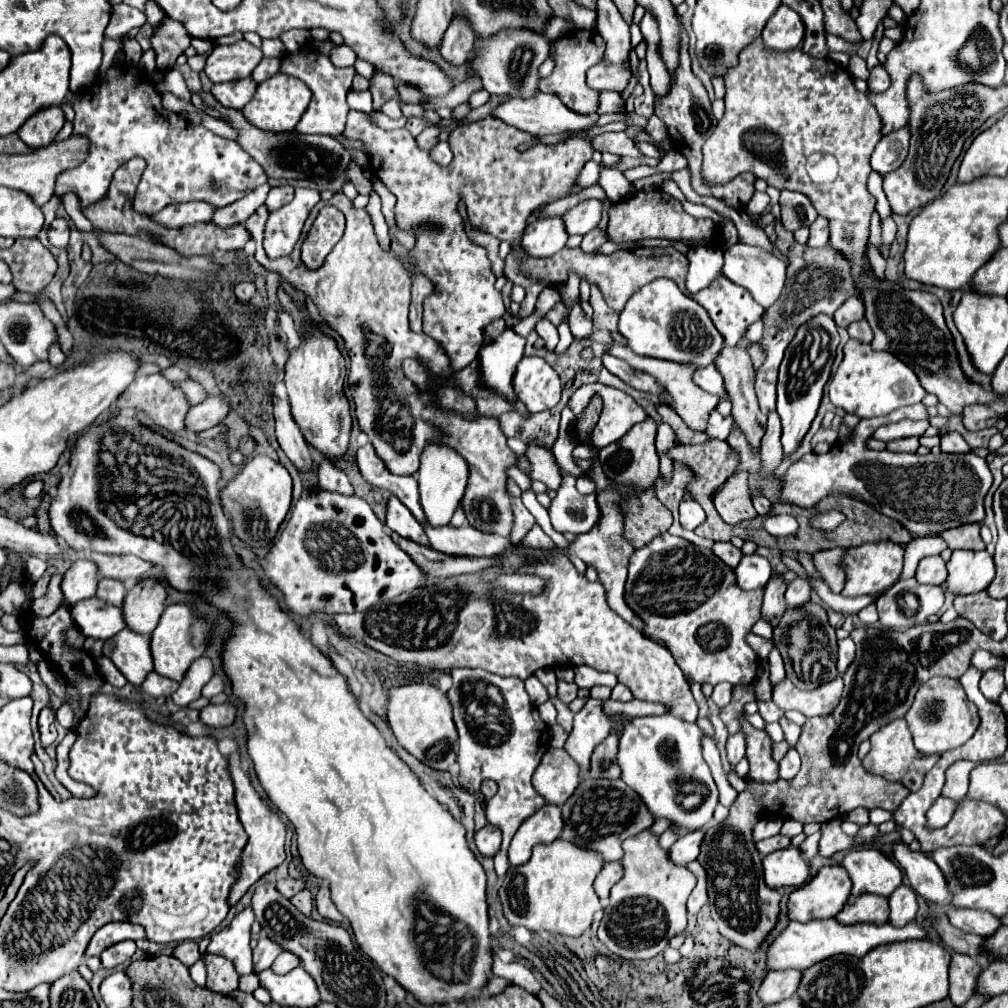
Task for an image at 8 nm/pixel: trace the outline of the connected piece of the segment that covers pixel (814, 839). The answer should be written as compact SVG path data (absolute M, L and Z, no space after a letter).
M816 832L816 834L808 836L808 838L806 838L806 842L800 846L800 850L808 856L808 860L810 860L810 858L814 858L814 856L818 854L818 840L820 840L820 836L822 836L820 832Z

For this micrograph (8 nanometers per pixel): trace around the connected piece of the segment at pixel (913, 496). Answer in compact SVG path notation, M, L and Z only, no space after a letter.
M916 404L899 408L887 416L861 419L856 428L852 430L850 438L846 442L834 444L826 454L804 454L798 462L794 462L786 476L784 476L784 488L782 488L782 498L790 504L802 506L802 508L814 508L816 500L822 500L830 494L842 494L842 496L852 496L856 500L864 500L878 512L898 520L904 524L914 536L928 536L934 532L942 532L944 528L956 528L968 522L974 522L976 518L984 520L984 496L992 486L992 472L988 468L988 462L974 452L966 454L894 454L889 450L875 451L866 446L866 440L876 432L883 424L899 422L903 419L922 420L928 419L928 413L924 404Z

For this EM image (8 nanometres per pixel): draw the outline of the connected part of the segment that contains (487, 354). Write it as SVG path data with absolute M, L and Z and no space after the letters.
M506 328L502 336L498 336L492 344L480 348L478 352L482 382L514 400L518 412L526 412L526 408L512 396L512 372L516 372L516 364L524 354L524 346L526 338L516 334L512 328Z

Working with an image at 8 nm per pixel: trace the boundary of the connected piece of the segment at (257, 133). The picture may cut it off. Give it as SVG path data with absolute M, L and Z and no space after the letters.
M198 92L198 96L202 98L204 106L218 110L226 118L226 122L238 132L236 142L264 168L264 172L270 178L288 178L288 180L290 178L308 178L314 182L330 182L330 180L344 176L344 168L346 168L350 156L344 150L340 150L340 144L334 138L328 138L324 134L308 136L308 134L298 134L294 130L292 132L266 132L266 130L252 126L244 118L244 112L220 106L216 102L216 98L212 96L212 92Z

